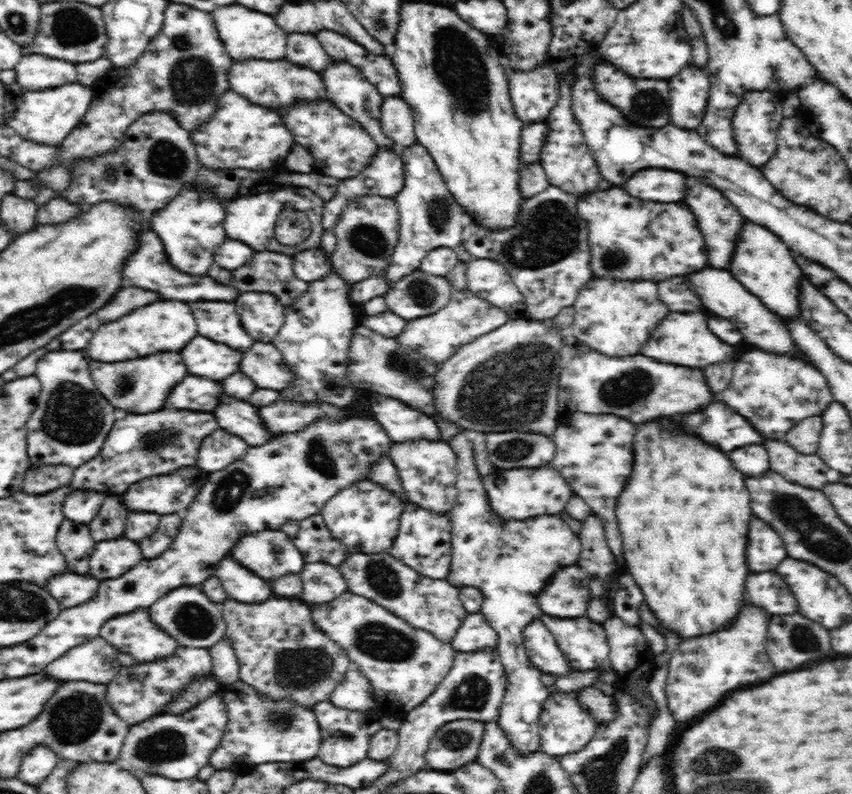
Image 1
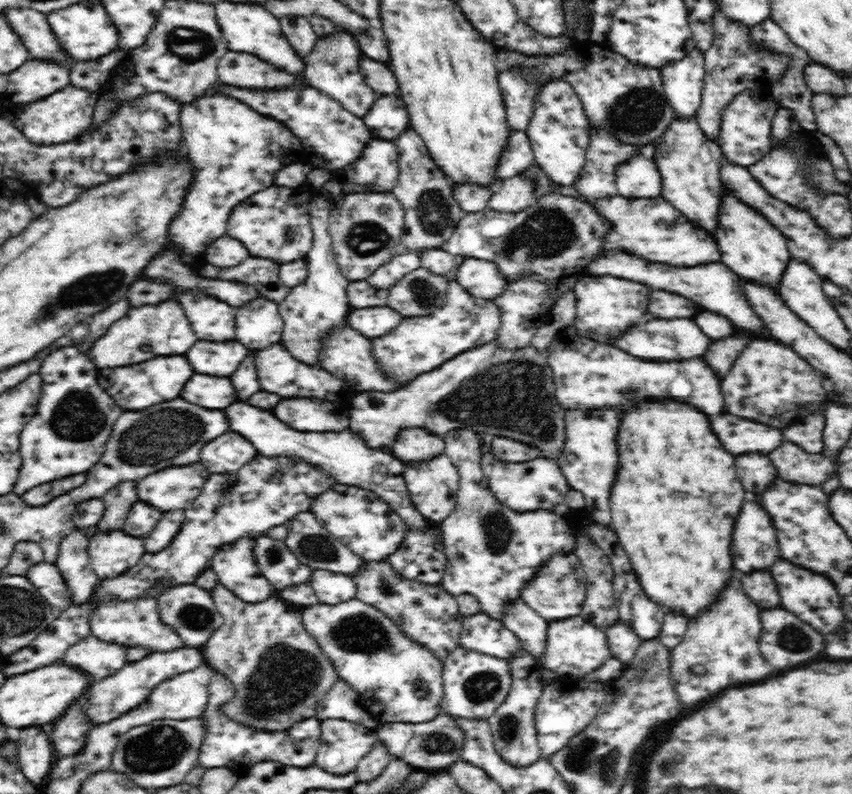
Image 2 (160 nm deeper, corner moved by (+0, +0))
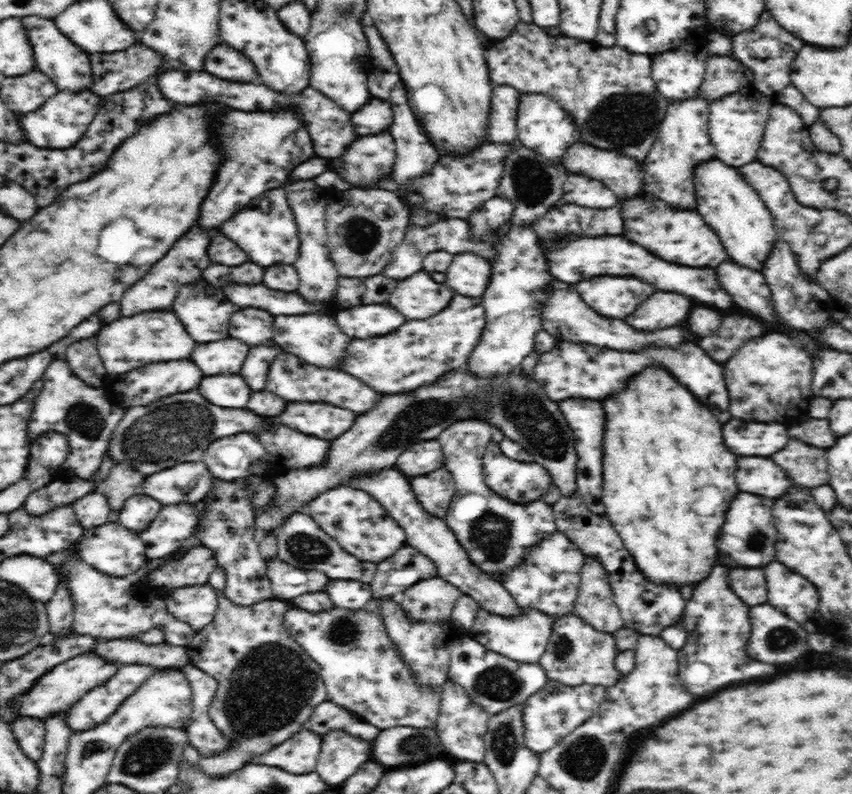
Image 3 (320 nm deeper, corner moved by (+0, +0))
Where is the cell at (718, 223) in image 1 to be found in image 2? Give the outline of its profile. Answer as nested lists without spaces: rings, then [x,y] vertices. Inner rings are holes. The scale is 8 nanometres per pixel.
[[[678,117],[671,120],[668,130],[655,143],[655,148],[654,162],[662,180],[661,196],[686,218],[696,220],[702,228],[715,236],[724,188],[720,180],[720,160],[723,156],[720,145],[704,136],[696,117]]]

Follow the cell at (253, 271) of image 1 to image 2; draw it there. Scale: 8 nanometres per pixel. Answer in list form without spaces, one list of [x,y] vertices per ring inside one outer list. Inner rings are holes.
[[[248,258],[234,268],[222,268],[218,272],[218,278],[260,284],[260,292],[264,292],[268,300],[276,303],[281,303],[291,291],[291,287],[282,284],[278,278],[278,264],[264,258]]]

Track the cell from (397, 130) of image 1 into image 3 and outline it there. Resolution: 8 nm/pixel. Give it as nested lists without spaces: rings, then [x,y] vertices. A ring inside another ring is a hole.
[[[374,99],[364,107],[351,113],[352,127],[358,136],[376,135],[380,132],[389,132],[393,121],[393,112],[390,102]]]

